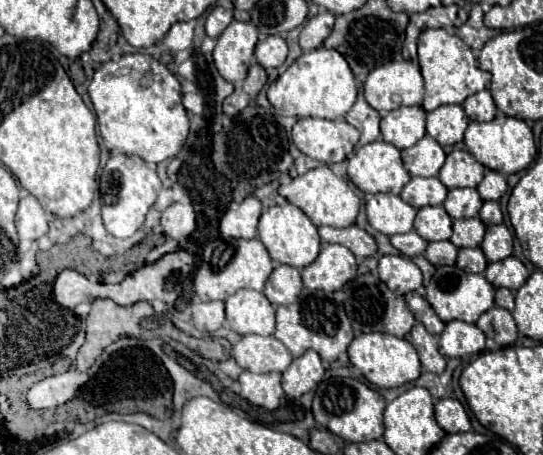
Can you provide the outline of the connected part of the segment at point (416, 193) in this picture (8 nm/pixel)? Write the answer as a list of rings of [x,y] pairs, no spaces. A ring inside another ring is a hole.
[[[411,178],[399,196],[413,208],[423,208],[429,204],[443,204],[447,192],[439,178]]]

